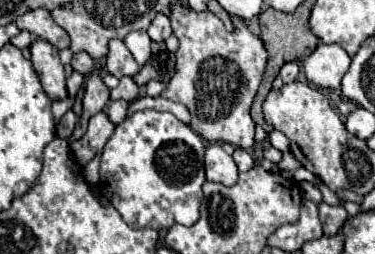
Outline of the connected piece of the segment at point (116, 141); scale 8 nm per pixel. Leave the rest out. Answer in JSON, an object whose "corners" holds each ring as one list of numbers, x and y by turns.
{"corners":[[138,111,128,115,122,123,116,125,112,137,108,139,102,161,100,161,100,187,102,195,108,197,110,205,122,215,122,219,132,229,170,229,172,225,194,225,200,217,202,203,202,185,204,175,204,139,190,129,190,125,176,119,166,111]]}

